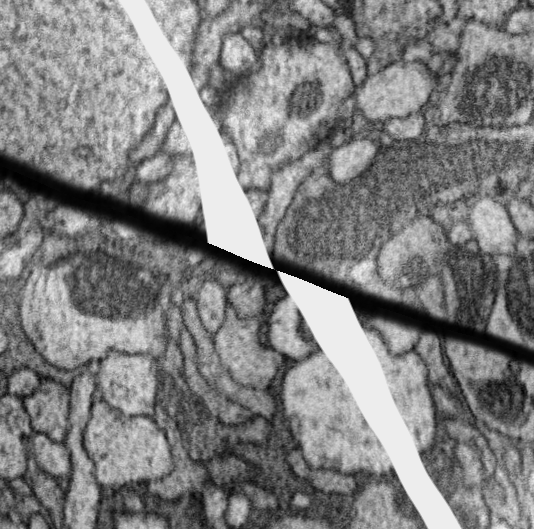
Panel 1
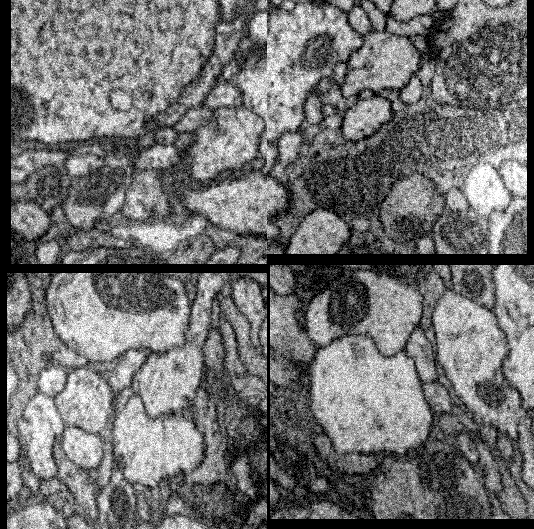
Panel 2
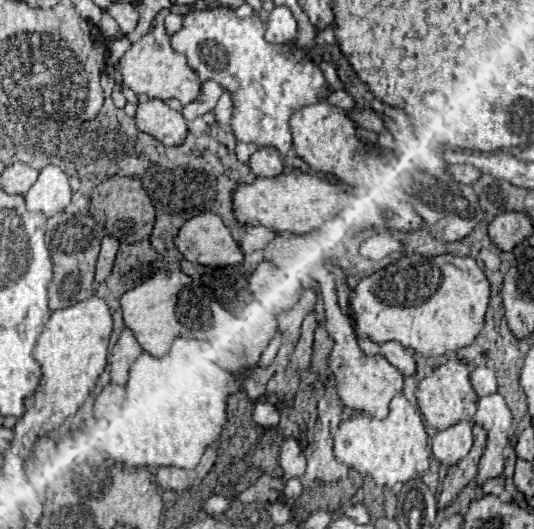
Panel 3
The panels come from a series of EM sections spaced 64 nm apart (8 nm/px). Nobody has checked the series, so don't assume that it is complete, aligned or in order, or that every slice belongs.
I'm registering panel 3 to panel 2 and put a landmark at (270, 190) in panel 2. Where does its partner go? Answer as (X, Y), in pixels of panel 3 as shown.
(261, 196)

